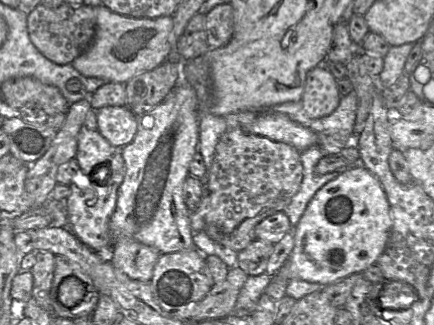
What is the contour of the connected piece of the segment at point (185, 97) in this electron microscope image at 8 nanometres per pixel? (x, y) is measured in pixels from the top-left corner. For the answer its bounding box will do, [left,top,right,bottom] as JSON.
[109,75,199,254]

